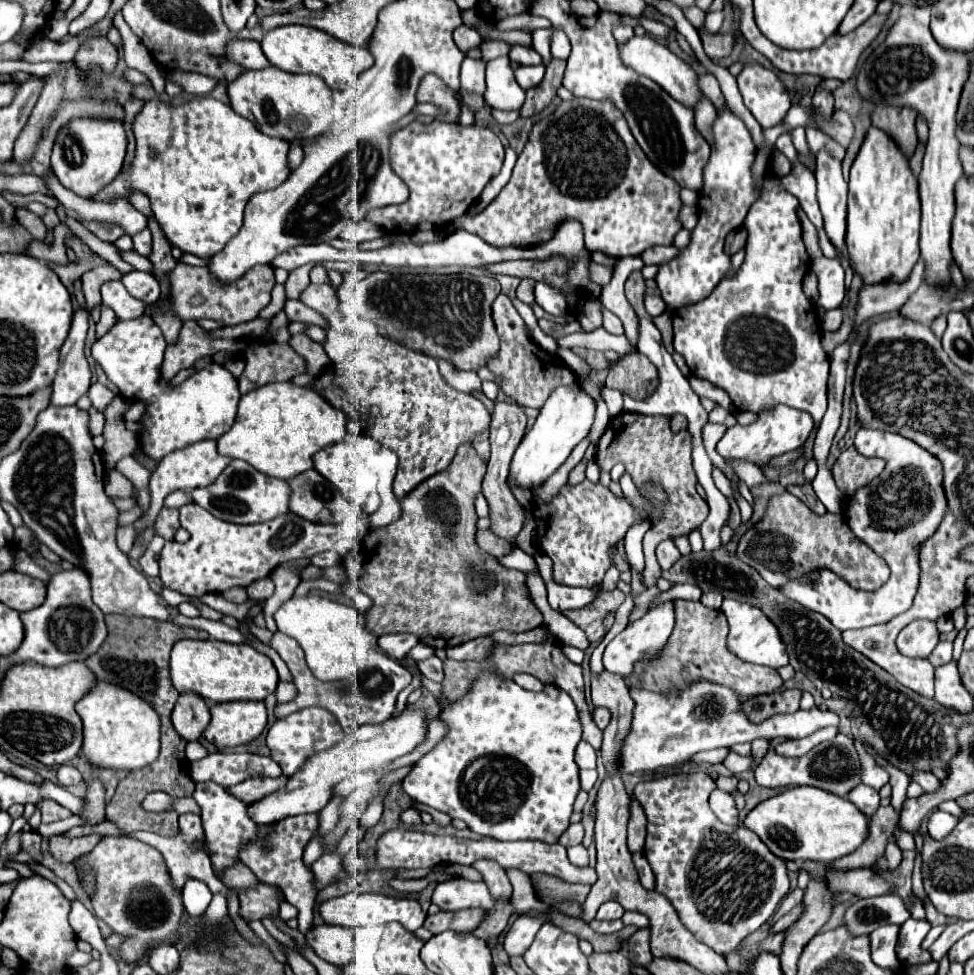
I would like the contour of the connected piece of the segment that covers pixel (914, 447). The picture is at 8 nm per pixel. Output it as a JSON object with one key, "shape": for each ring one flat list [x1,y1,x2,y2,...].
{"shape":[[860,428,854,446,864,456,888,458,882,474,876,476,872,484,860,488,856,496,846,500,842,514,848,526,856,530,856,536,888,562,890,580,874,592,864,592,854,590,844,580,840,580,840,576,822,568,806,572,796,580,788,580,788,584,780,588,780,592,784,592,784,596,790,600,796,600,800,606,826,616,838,630,882,624,912,606,920,584,918,544,936,532,948,508,942,488,942,464,916,442,900,434]]}

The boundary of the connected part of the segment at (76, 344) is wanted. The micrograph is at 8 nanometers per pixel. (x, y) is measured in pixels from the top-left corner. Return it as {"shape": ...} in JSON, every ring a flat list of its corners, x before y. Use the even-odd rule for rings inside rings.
{"shape":[[82,308,76,310,70,334,60,350,60,366,52,384,50,404,54,406,70,406,76,404,80,396,84,396,90,388,92,370,84,356,84,338,88,330,88,318]]}

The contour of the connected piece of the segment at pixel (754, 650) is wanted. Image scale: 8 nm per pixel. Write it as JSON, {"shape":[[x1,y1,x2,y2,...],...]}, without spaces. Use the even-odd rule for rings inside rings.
{"shape":[[726,598,722,604,722,612,728,616,728,624,730,624,730,634,728,634,728,650,734,652,738,658,752,662,752,664,762,664,762,666,770,666,770,668,780,668,788,664,788,654,784,648,784,642,780,640,778,628,768,620,768,616,764,616,764,612,760,612,756,606]]}

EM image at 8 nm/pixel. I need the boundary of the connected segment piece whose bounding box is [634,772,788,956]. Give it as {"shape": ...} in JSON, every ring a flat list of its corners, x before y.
{"shape":[[706,772,670,774,664,778,640,782,634,788,634,798,642,804,648,818,648,836,644,856,654,872,654,890,668,896,682,924,704,944,718,954,730,954,754,930,758,930,776,910,778,902,788,892,788,872,784,862,770,852,762,840,746,828,722,824,710,810,708,796,716,782]]}

